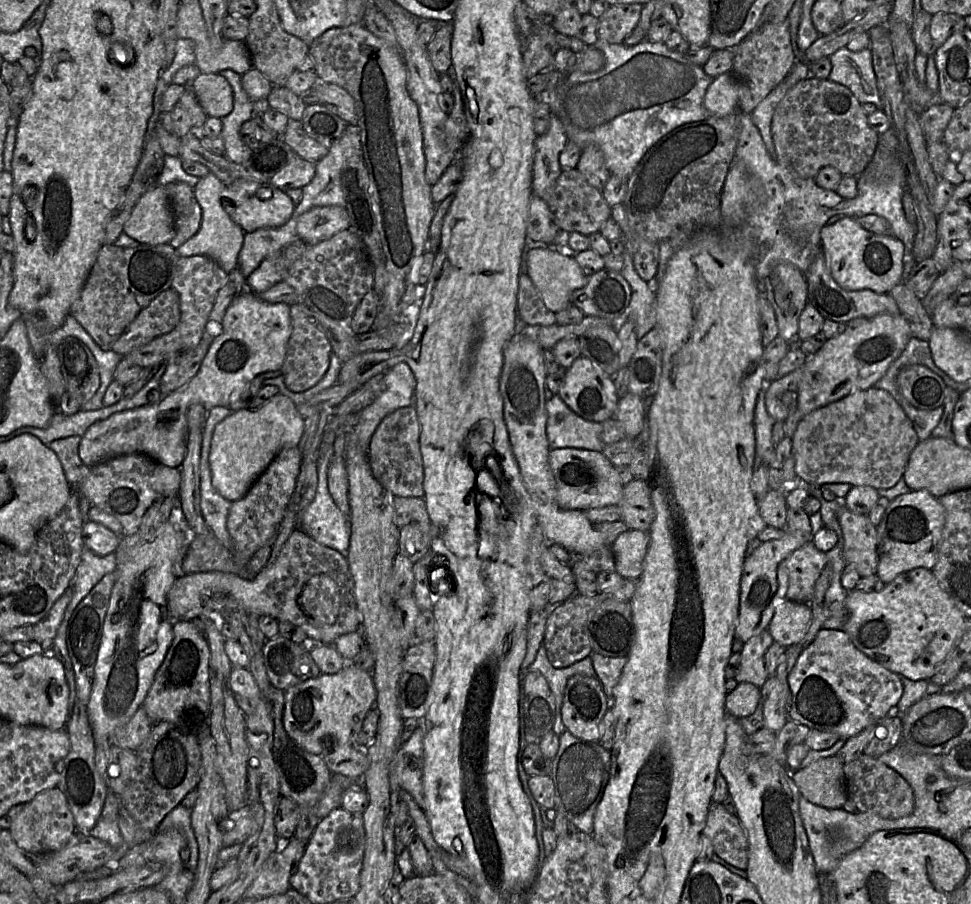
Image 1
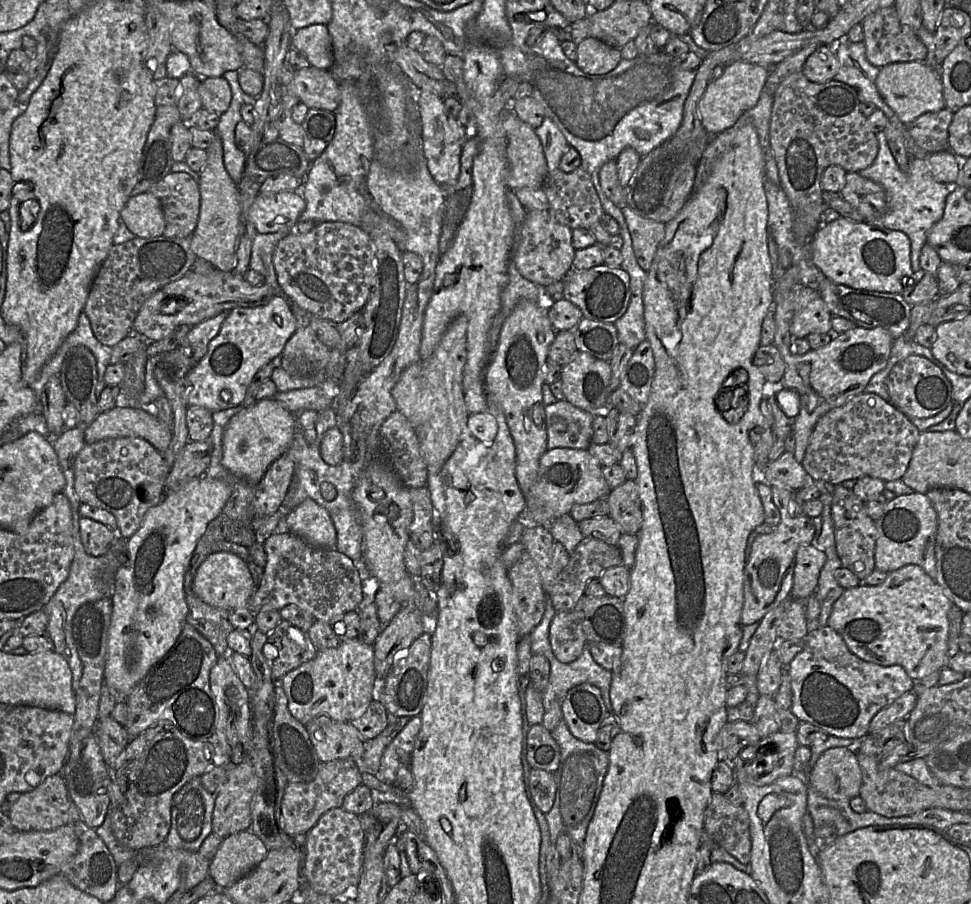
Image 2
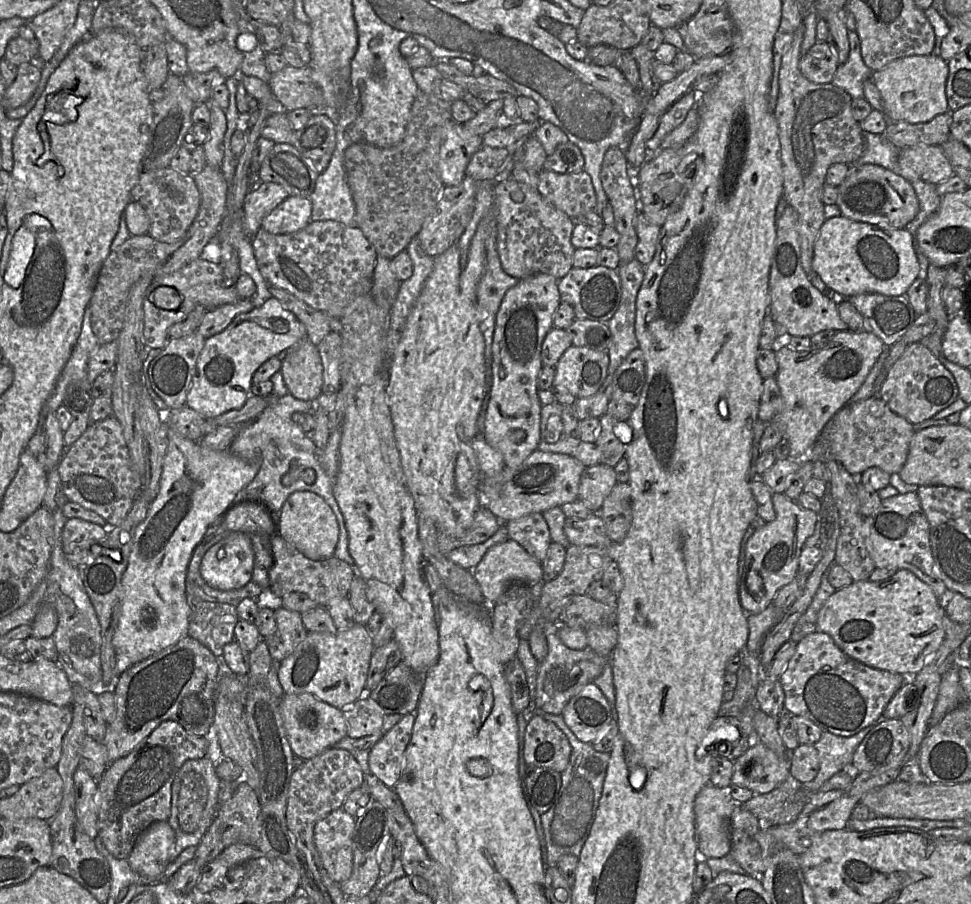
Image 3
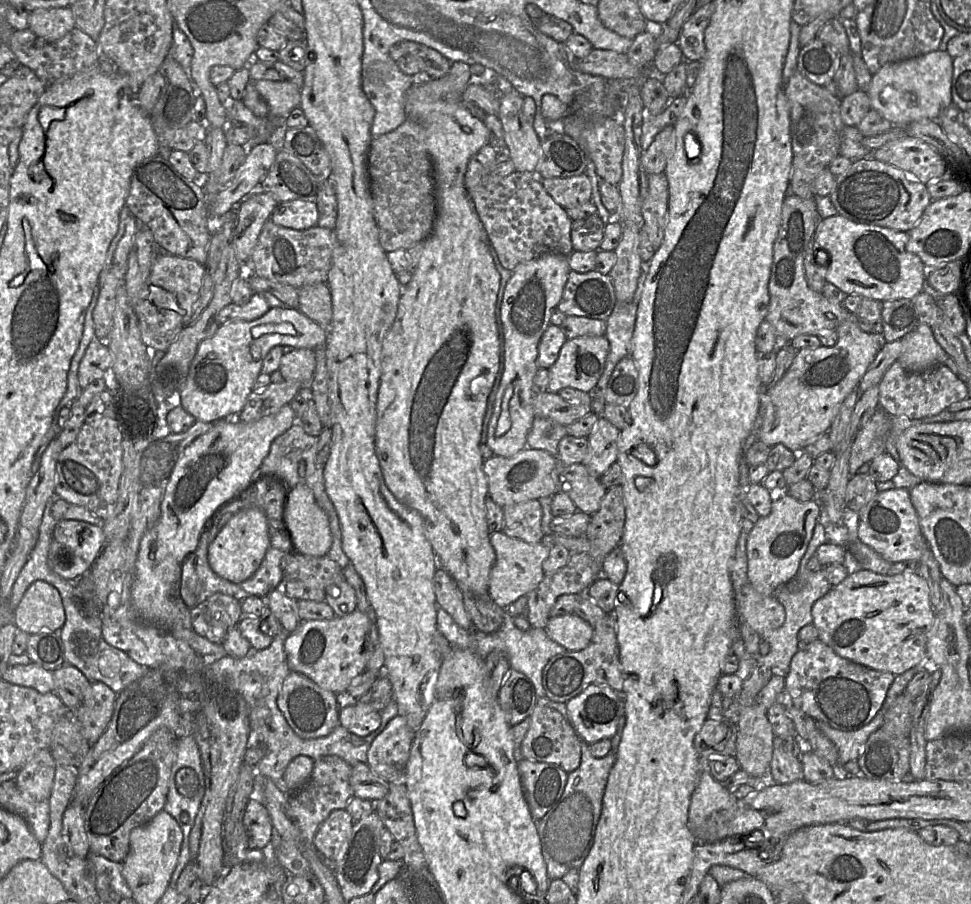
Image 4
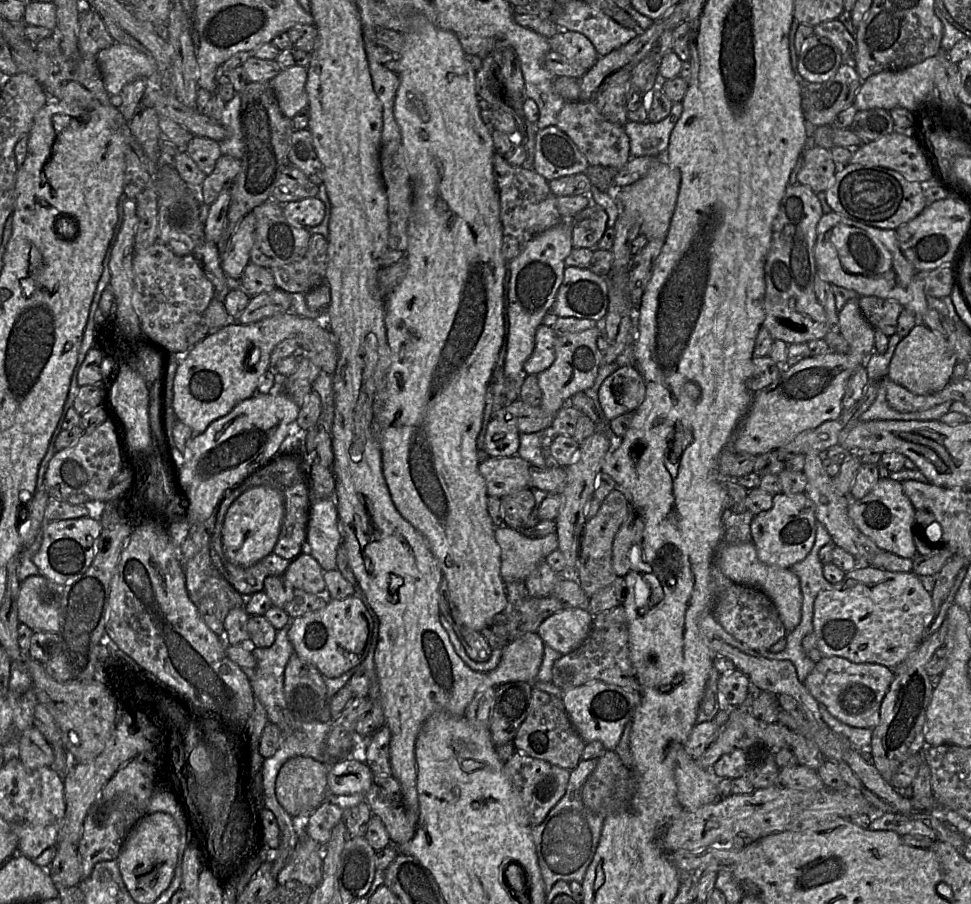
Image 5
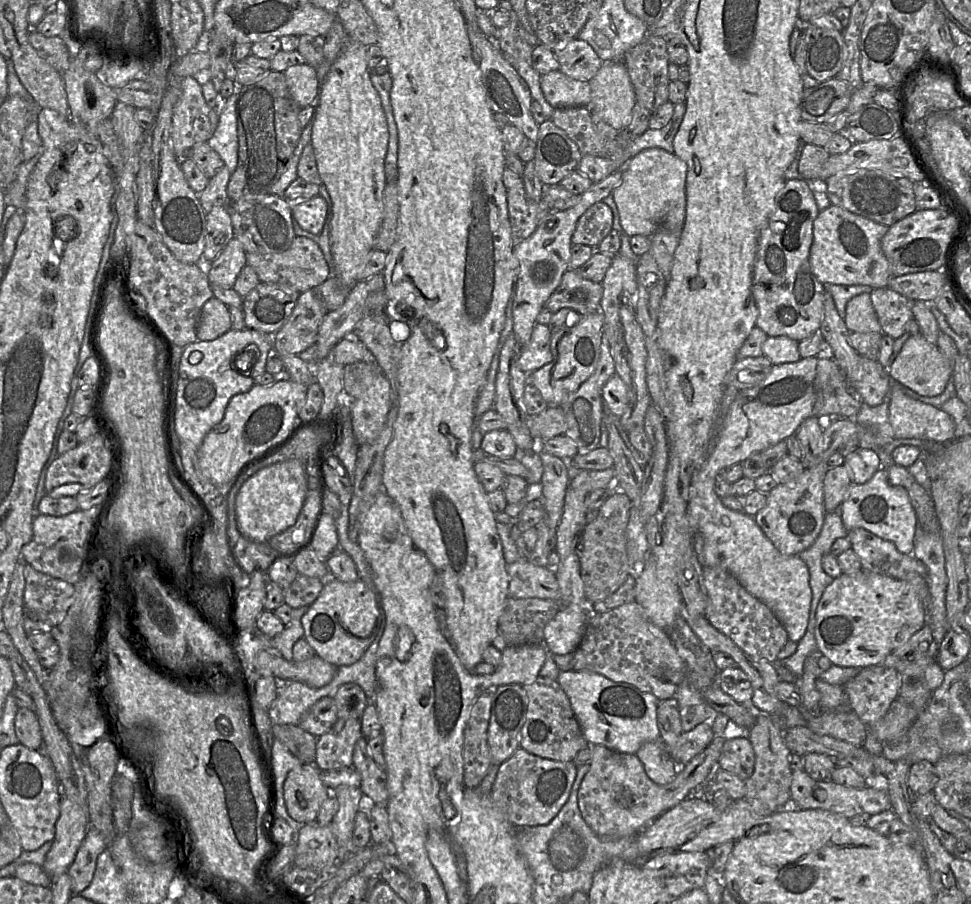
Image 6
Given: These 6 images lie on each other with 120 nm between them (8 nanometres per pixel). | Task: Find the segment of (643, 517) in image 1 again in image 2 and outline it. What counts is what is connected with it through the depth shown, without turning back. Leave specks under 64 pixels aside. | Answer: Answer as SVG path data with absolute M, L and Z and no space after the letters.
M626 480L622 485L610 491L606 497L609 505L609 516L622 529L622 534L638 534L643 512L635 480Z

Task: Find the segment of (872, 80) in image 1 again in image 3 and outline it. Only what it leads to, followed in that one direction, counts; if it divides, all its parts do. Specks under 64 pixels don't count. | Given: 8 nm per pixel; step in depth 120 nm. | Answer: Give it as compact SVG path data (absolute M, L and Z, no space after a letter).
M848 30L849 56L838 66L832 84L845 90L853 99L864 98L864 82L873 71L866 66L861 56L861 41L857 31Z

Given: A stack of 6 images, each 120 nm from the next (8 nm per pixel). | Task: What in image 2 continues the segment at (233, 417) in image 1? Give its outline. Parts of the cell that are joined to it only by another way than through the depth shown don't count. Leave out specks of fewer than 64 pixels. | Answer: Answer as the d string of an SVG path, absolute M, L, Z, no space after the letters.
M264 398L234 415L223 431L221 464L234 476L255 487L270 465L289 448L298 425L296 415L273 398Z

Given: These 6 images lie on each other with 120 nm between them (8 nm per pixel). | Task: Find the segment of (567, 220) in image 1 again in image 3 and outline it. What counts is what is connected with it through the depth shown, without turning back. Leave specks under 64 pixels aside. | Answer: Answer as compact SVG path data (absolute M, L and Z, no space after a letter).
M542 170L538 179L540 194L573 220L595 210L595 189L591 177L584 170L570 174Z

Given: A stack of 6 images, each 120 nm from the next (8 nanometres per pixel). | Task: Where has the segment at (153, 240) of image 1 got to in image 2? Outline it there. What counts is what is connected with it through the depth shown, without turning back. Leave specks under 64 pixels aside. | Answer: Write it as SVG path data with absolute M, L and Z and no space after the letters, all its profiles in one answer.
M151 192L131 196L120 218L140 238L162 236L166 225L160 201Z

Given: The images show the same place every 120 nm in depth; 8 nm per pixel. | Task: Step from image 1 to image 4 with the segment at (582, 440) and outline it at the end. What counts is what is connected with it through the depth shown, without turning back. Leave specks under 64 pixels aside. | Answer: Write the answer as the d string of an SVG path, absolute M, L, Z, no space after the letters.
M535 417L526 445L530 449L544 450L556 456L558 444L566 435L566 426L549 418Z

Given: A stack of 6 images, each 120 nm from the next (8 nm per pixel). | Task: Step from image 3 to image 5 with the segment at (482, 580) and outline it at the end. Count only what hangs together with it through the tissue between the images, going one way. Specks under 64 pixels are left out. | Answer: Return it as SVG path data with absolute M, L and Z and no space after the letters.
M498 527L495 540L501 550L501 577L507 583L525 581L546 557L558 548L557 533L530 538L521 530Z

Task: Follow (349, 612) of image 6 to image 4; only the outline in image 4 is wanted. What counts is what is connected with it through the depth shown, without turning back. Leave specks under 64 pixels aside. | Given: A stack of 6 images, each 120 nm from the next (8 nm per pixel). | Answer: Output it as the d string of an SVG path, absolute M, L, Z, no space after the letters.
M357 609L344 617L335 616L330 620L302 621L300 627L290 633L284 642L289 668L335 694L347 692L352 680L366 670L370 657L370 629L371 619L366 613Z

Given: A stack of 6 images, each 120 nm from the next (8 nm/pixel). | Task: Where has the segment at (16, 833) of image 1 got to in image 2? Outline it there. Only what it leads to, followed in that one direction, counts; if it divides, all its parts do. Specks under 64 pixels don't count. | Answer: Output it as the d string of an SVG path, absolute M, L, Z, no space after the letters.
M55 774L32 791L22 793L8 818L18 831L50 831L72 823L71 804L63 776Z

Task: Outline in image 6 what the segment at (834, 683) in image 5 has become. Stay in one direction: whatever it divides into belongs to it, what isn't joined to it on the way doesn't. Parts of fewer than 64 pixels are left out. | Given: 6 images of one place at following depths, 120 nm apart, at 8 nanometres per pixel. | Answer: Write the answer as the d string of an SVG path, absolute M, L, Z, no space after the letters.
M874 665L861 669L856 676L843 685L846 702L860 720L871 725L880 720L898 697L901 677L897 670L883 665Z

